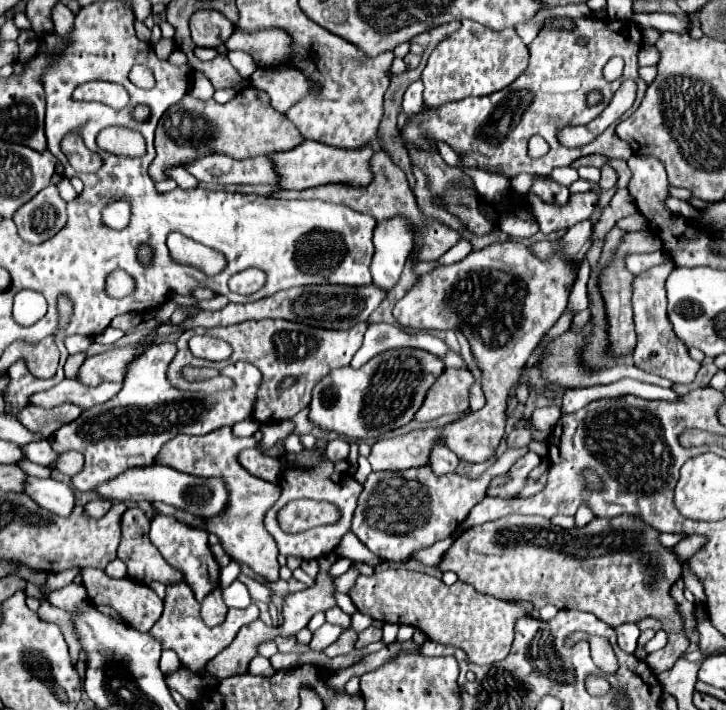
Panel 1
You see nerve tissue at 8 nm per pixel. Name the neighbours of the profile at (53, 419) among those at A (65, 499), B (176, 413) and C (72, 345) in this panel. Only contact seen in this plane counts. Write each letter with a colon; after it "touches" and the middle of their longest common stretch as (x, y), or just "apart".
A: apart
B: touches (65, 424)
C: apart

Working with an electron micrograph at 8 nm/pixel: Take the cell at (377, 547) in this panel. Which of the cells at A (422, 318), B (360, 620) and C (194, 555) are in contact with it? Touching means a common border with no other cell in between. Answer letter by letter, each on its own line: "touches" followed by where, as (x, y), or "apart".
A: touches (400, 469)
B: apart
C: apart

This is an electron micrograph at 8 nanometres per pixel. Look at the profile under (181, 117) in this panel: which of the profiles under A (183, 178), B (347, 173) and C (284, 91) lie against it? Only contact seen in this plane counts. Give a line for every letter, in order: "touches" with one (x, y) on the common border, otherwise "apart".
A: touches (169, 167)
B: touches (285, 150)
C: touches (269, 98)

